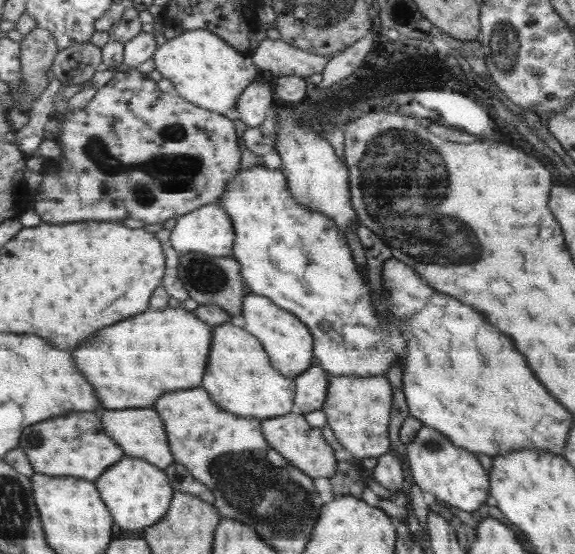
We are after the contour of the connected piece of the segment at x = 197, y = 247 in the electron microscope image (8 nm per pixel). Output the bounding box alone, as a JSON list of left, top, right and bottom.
[170,202,235,256]

